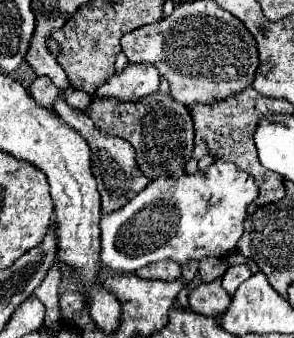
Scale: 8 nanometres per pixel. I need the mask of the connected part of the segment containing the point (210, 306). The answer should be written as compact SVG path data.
M215 278L213 282L201 282L189 292L189 308L201 316L213 316L217 318L219 312L227 310L227 304L231 302L229 294L221 288L221 278Z

